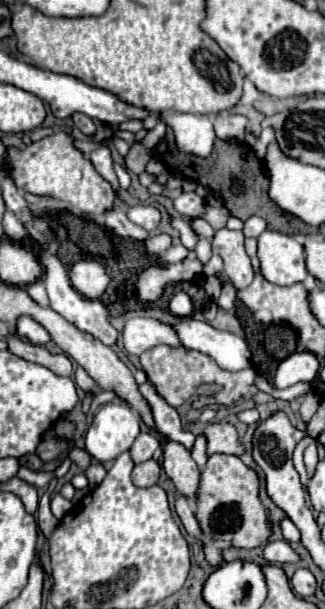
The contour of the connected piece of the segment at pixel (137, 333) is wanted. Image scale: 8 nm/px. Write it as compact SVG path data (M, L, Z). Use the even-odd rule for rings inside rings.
M131 318L123 328L123 344L129 354L141 356L145 350L157 344L179 346L179 338L171 326L157 322L155 318Z

